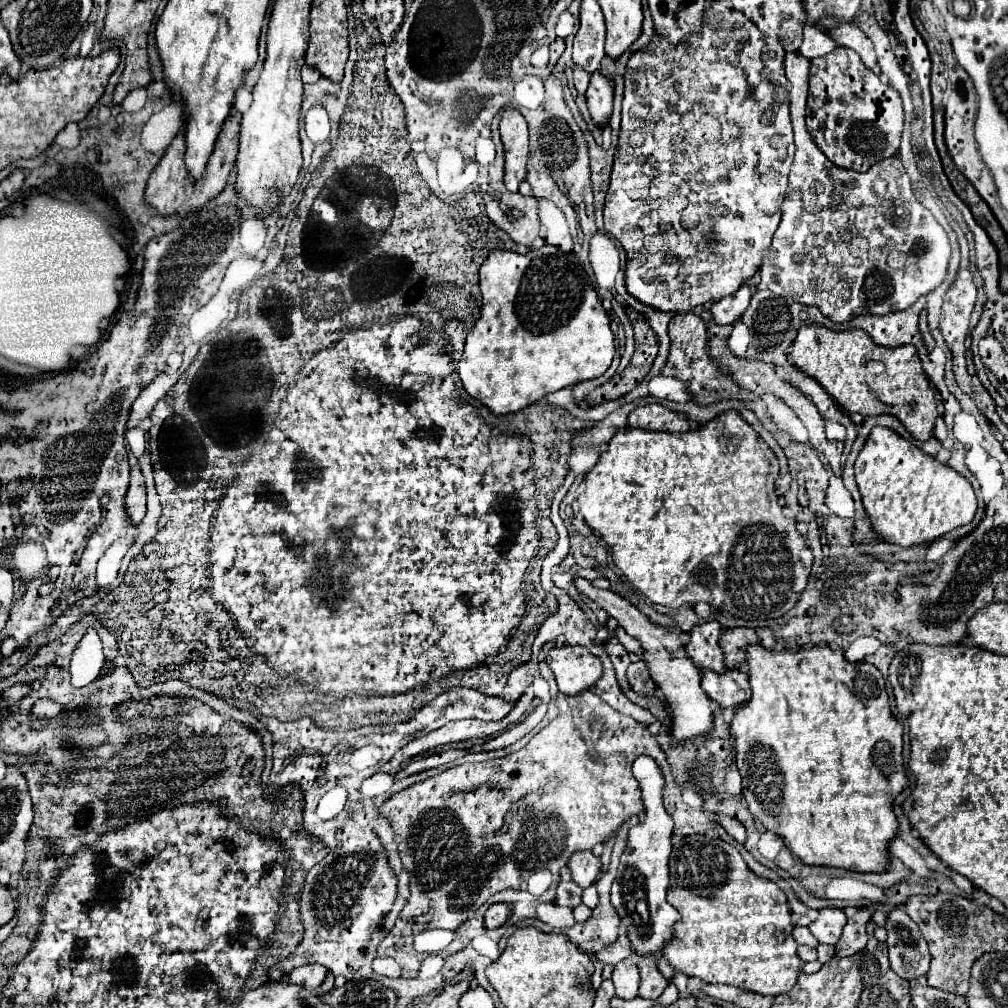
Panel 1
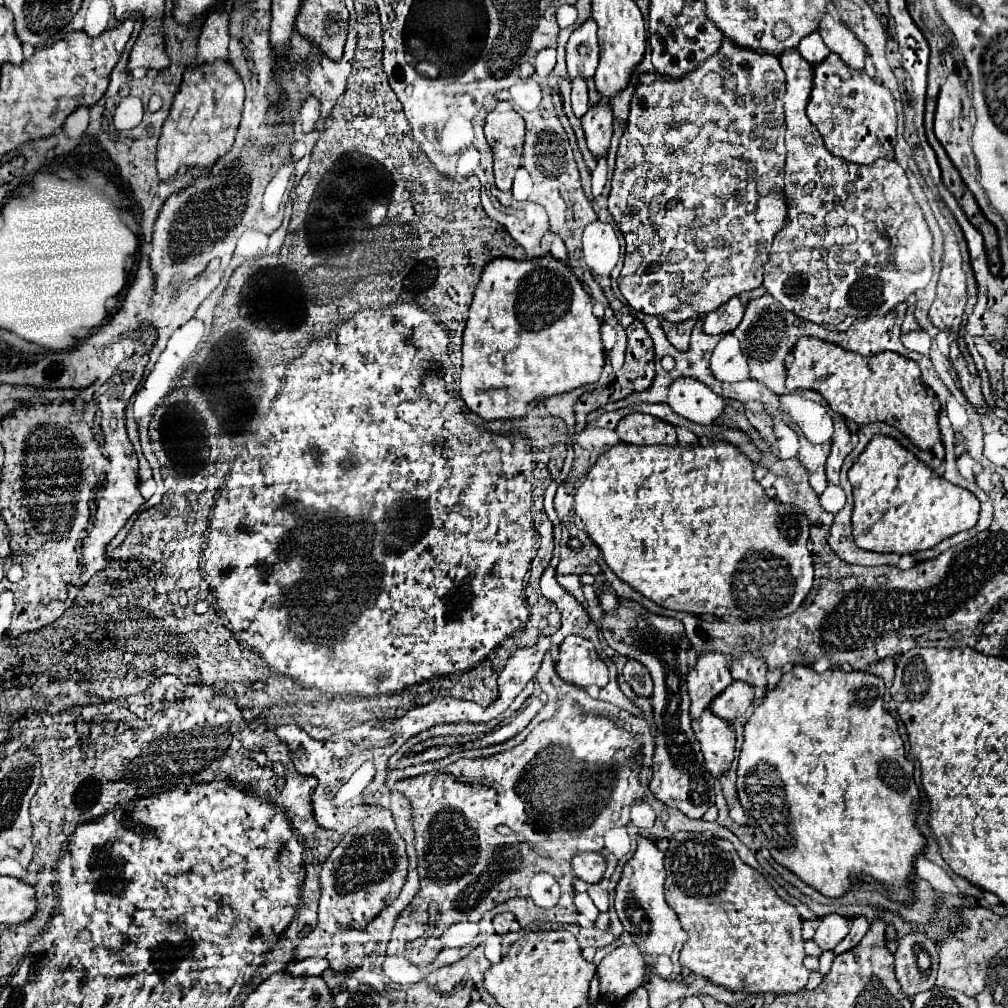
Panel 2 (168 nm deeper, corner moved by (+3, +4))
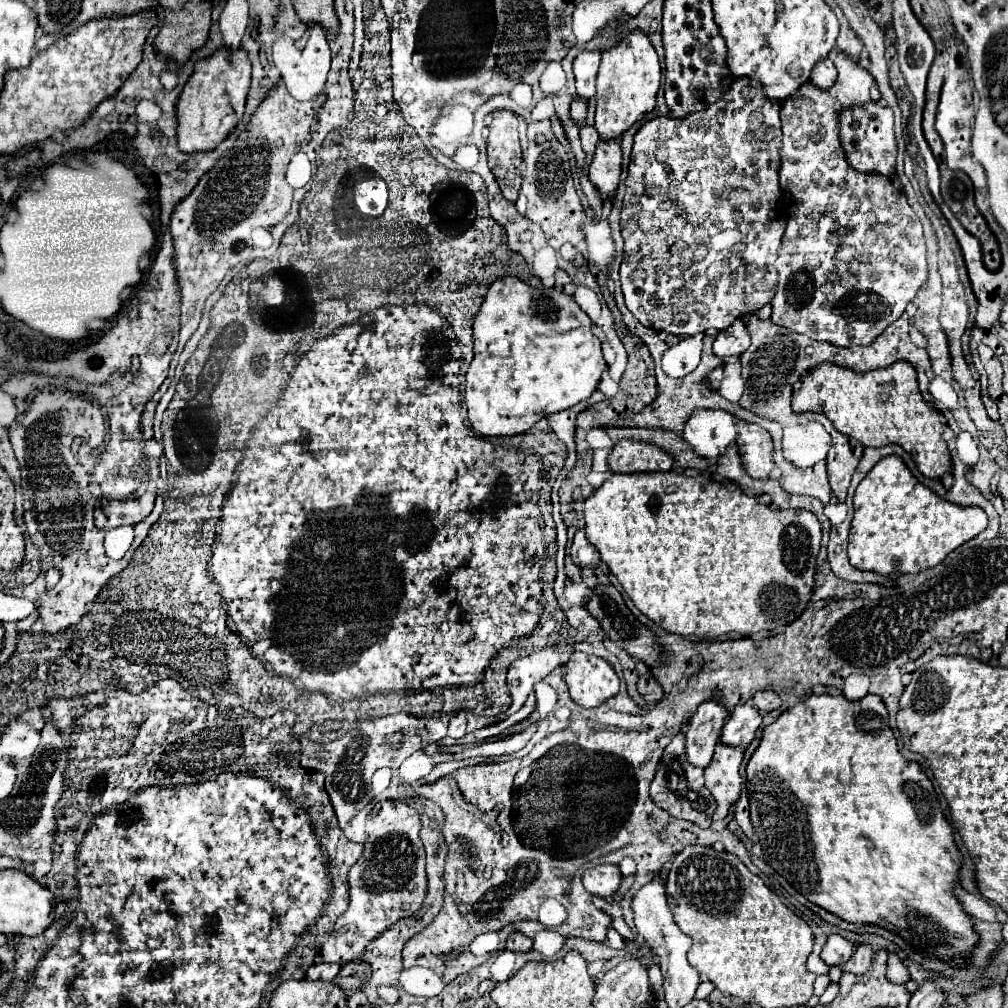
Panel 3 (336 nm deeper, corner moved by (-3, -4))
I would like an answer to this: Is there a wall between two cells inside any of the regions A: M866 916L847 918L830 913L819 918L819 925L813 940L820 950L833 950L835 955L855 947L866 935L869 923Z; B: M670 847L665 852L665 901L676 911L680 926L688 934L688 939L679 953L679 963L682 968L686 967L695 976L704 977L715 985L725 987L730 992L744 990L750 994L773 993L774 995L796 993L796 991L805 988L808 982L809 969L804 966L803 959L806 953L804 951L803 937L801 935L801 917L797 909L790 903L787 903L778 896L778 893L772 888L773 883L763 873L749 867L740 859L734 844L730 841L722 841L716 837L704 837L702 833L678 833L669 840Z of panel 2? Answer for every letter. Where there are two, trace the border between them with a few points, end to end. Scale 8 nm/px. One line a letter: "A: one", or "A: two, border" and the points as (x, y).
A: two, border (849, 918), (848, 932), (833, 947), (833, 950)
B: one

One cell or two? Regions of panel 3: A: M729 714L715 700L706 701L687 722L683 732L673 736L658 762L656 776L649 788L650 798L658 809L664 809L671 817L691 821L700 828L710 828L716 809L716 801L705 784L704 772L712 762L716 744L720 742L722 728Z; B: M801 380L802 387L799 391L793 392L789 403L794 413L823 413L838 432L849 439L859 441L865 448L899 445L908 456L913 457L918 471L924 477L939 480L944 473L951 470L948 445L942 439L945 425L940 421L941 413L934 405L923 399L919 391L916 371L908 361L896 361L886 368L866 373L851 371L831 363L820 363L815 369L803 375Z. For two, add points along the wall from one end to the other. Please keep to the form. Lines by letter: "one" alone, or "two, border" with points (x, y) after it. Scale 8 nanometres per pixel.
A: two, border (684, 731), (684, 754), (687, 760), (696, 766), (704, 768)
B: one

